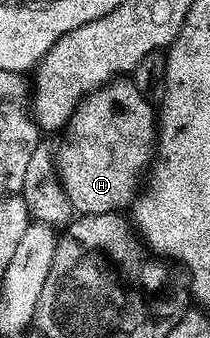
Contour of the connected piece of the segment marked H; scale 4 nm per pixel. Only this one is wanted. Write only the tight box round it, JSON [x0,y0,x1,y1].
[58,82,158,215]

